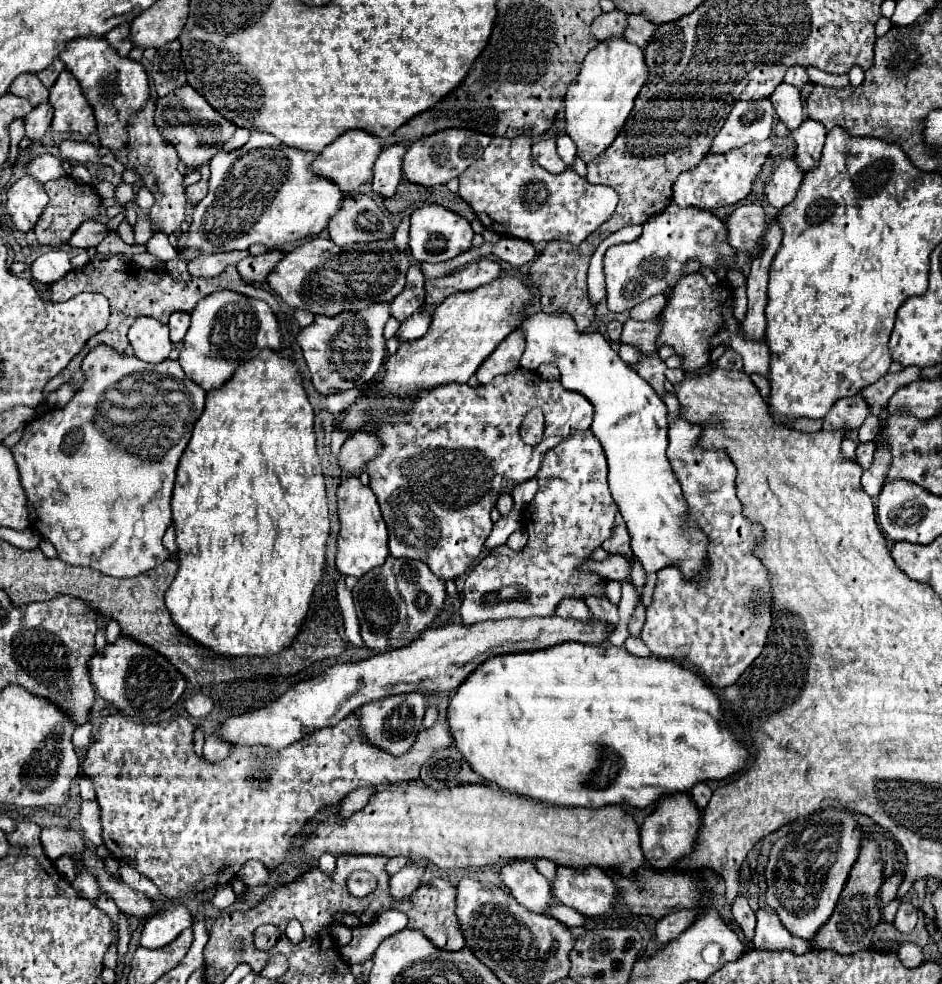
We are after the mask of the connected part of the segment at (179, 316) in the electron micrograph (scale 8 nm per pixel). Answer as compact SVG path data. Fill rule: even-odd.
M173 313L171 319L169 319L169 331L171 331L171 341L173 343L179 343L183 341L187 329L189 329L189 321L191 321L191 315L189 313Z

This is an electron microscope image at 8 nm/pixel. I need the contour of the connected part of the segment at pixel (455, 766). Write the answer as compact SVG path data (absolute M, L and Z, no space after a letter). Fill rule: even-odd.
M455 747L437 749L433 757L425 761L425 767L421 767L419 779L433 791L439 791L443 787L459 787L465 783L489 785L487 779L483 779L471 769L471 765L463 759L463 755Z

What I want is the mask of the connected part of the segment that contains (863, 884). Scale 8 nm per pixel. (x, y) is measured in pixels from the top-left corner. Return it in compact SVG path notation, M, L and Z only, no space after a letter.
M865 837L861 843L861 855L853 865L847 885L841 891L839 905L835 907L829 921L813 935L813 939L809 939L813 949L833 949L841 955L847 955L847 953L857 953L871 947L875 925L881 921L881 909L877 907L877 891L883 883L881 869L883 869L883 861L881 861L879 845Z

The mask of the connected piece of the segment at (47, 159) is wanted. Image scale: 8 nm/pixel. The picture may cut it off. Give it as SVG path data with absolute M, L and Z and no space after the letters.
M45 153L41 157L35 157L29 163L27 173L29 175L35 175L35 179L41 181L41 183L47 183L51 179L59 179L59 177L65 175L65 171L61 167L61 161L55 155L51 155L51 153Z

